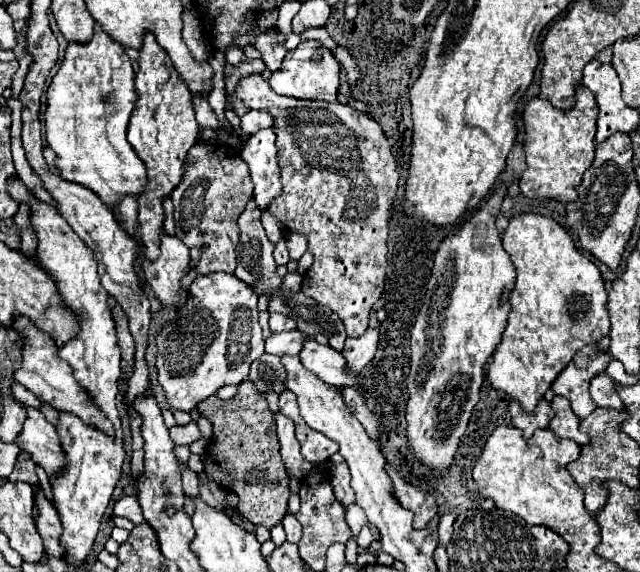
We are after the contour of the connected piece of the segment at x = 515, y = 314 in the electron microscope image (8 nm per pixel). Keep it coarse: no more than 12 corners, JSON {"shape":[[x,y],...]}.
{"shape":[[515,214],[495,390],[533,412],[609,334],[605,280],[569,230]]}

